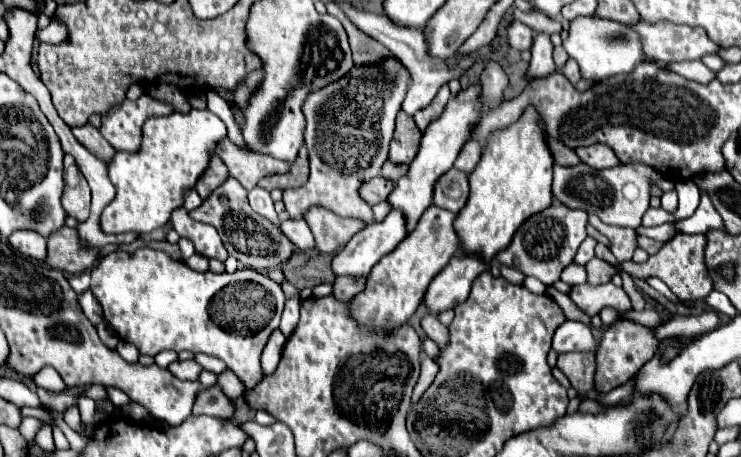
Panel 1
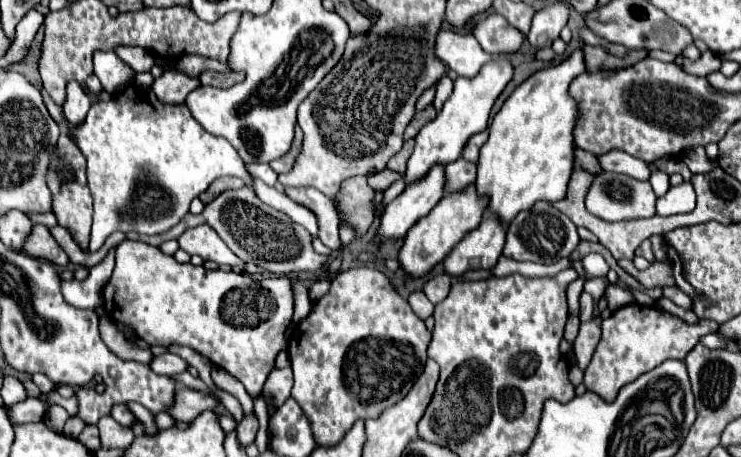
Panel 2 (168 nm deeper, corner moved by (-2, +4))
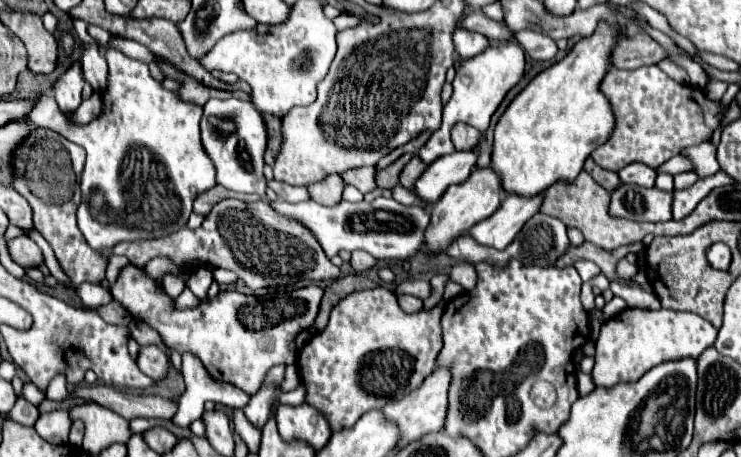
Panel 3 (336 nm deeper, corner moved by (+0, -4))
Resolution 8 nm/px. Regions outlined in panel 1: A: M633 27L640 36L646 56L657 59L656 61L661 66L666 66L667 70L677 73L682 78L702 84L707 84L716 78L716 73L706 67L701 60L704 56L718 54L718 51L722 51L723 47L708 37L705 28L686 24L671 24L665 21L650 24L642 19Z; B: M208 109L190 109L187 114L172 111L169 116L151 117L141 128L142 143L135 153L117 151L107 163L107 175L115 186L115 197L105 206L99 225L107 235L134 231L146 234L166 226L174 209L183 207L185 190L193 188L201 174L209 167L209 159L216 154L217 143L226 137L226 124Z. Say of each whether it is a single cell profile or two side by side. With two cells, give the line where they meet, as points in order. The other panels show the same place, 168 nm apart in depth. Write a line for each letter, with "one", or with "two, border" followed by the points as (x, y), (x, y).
A: two, border (700, 61), (698, 59), (682, 60), (668, 62), (665, 65)
B: one

